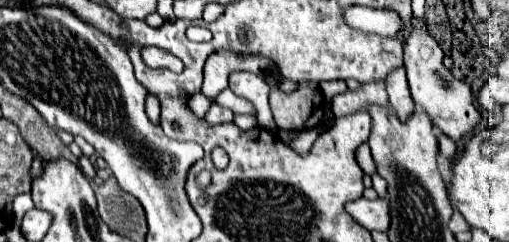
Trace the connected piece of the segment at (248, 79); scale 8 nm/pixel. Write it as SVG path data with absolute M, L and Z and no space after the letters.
M245 71L231 73L229 89L235 95L239 95L239 97L253 103L253 107L255 107L255 111L259 115L259 125L263 129L277 133L277 129L275 129L277 125L273 121L273 113L269 109L269 99L267 99L269 97L269 85L267 85L267 81L263 77L257 77L257 75L245 73Z

